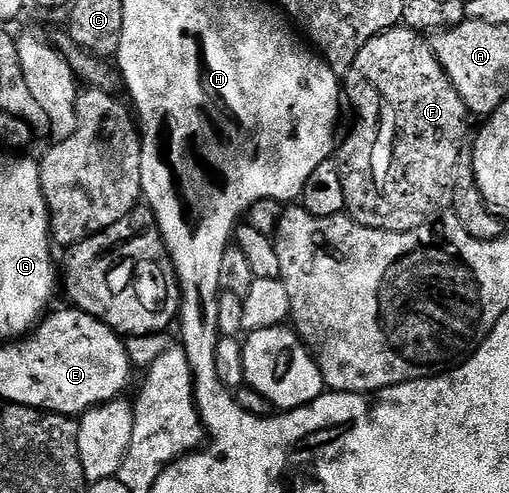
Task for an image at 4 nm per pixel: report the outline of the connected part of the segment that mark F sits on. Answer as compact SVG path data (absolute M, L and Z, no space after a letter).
M404 25L371 37L371 41L359 49L359 57L355 57L355 65L349 70L348 82L353 87L361 87L361 103L365 106L357 111L349 140L339 147L348 214L361 226L380 231L410 231L426 226L431 216L425 211L431 210L433 203L452 204L459 182L457 166L465 143L465 122L471 119L463 97L459 97L453 82L439 65L432 42L422 32Z

